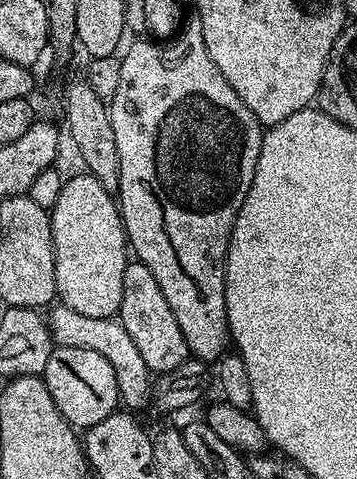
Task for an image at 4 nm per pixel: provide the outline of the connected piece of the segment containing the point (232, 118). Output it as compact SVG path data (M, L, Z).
M187 22L169 41L151 41L149 38L142 38L144 39L139 43L132 44L130 48L127 46L121 52L120 85L116 89L116 97L108 103L112 133L116 133L116 149L120 153L120 181L116 202L119 211L122 212L122 224L126 230L129 250L133 258L137 262L148 265L152 277L156 277L156 285L160 285L160 290L164 293L164 298L176 317L176 322L180 324L180 333L184 333L184 341L188 345L191 356L202 360L207 365L214 365L227 354L228 344L231 342L230 326L226 320L226 254L232 229L236 225L236 217L240 213L240 205L244 205L244 197L248 197L248 189L256 173L256 161L260 157L264 128L252 113L252 109L248 109L248 105L244 105L244 101L236 97L236 89L232 89L232 85L224 81L224 73L216 69L216 61L208 57L208 45L204 45L201 23Z

